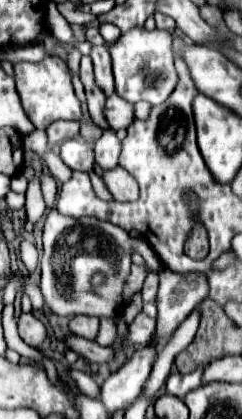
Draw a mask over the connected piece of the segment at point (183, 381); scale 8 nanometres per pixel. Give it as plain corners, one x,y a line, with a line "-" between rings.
200,365
198,369
190,371
190,373
172,373
168,379
166,379
166,389
170,395
178,397
178,399
184,399
184,395
194,389
194,385
202,385
202,375
204,375
204,369
206,365

